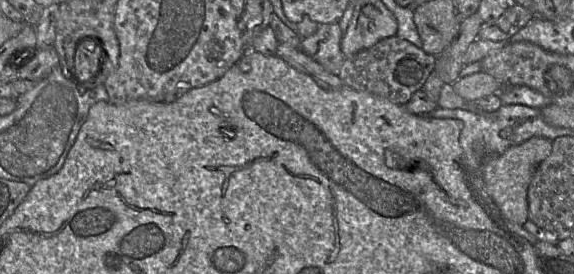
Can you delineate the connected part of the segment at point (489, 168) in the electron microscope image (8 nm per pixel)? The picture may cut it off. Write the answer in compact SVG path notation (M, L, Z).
M534 136L495 158L484 158L475 176L475 197L488 211L498 207L503 219L519 225L528 220L527 189L537 166L552 152L552 140Z

